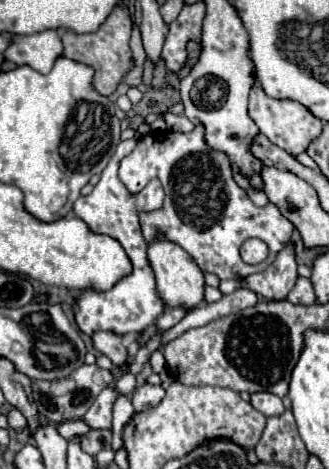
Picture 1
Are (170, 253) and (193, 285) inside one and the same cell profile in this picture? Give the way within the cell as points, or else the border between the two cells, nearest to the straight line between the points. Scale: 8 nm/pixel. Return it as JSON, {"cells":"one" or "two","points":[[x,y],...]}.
{"cells":"one","points":[[193,284]]}

